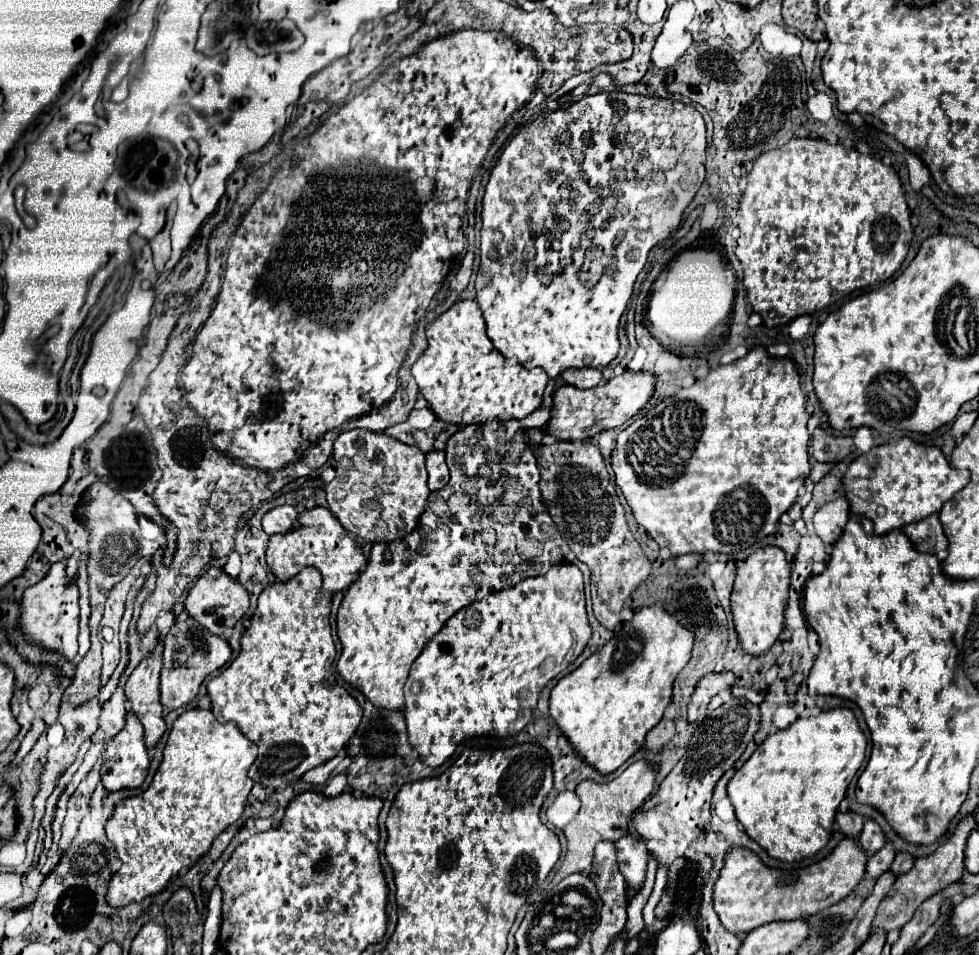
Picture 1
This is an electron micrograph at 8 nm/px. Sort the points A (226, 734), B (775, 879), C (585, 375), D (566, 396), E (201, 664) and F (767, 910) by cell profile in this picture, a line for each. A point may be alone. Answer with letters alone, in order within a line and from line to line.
A
B F
C
D
E

